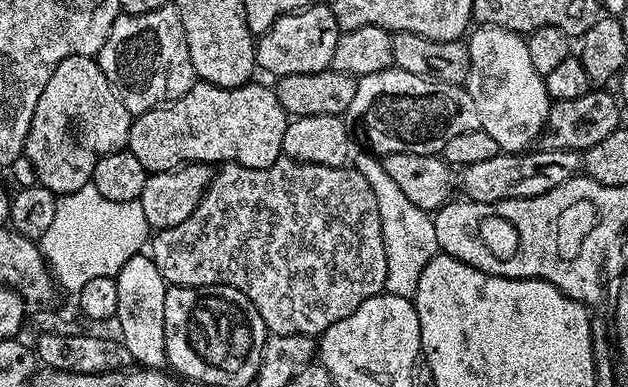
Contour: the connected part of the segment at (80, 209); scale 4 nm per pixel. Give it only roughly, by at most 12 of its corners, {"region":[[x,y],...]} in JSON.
{"region":[[90,183],[37,243],[60,289],[116,276],[149,244],[138,200]]}

